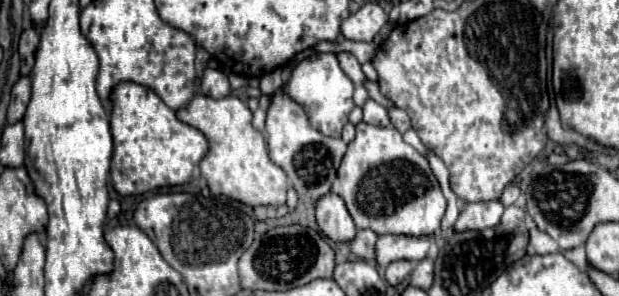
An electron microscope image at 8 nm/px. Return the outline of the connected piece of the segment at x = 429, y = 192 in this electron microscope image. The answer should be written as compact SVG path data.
M357 123L357 135L349 143L349 149L343 157L343 163L337 171L335 183L331 187L333 193L337 193L343 201L347 211L351 213L357 229L373 229L377 235L433 235L441 219L445 215L445 197L441 193L439 181L435 179L429 161L409 143L403 141L403 135L393 127L377 127L369 123Z

